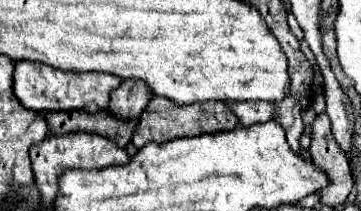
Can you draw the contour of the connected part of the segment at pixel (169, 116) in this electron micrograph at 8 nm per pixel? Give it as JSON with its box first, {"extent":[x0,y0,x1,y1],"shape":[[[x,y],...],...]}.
{"extent":[133,96,237,148],"shape":[[[153,96],[145,108],[145,112],[139,118],[139,124],[133,134],[133,144],[137,148],[149,144],[149,142],[169,142],[173,138],[183,138],[183,136],[201,136],[207,132],[221,132],[221,130],[233,130],[237,126],[237,116],[229,110],[227,104],[217,102],[217,100],[207,100],[207,102],[197,102],[189,106],[179,106],[173,104],[171,100],[165,100],[161,96]]]}

